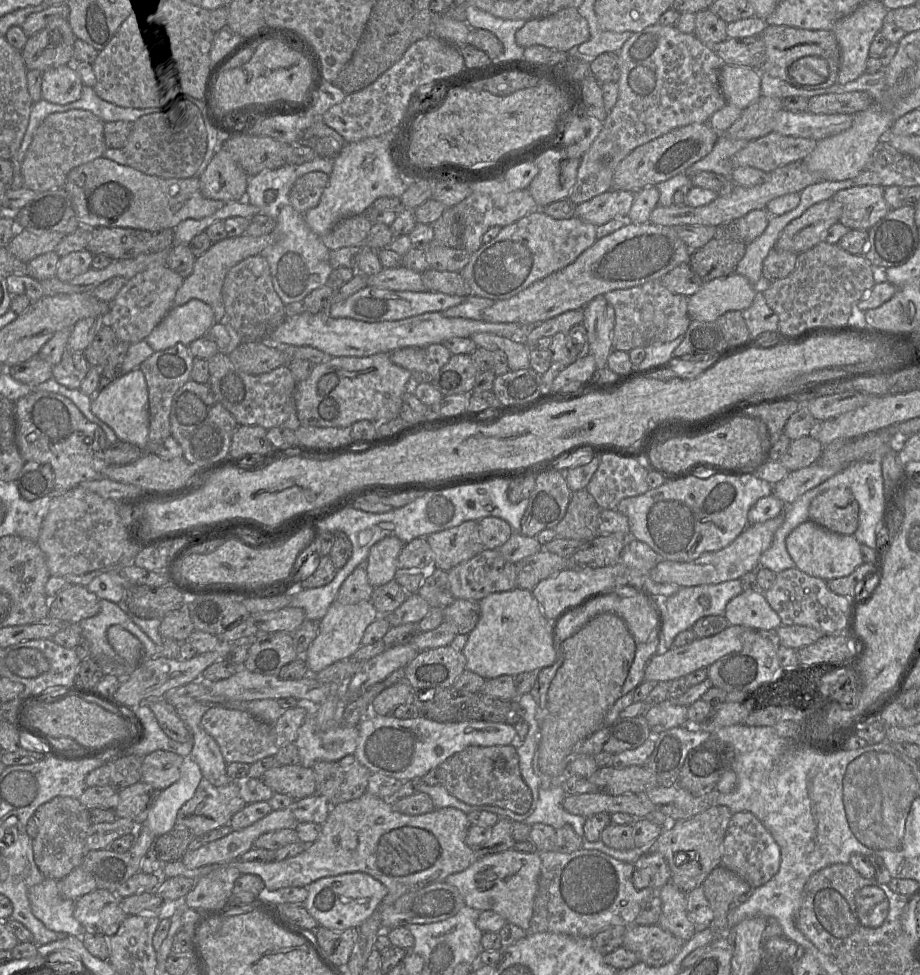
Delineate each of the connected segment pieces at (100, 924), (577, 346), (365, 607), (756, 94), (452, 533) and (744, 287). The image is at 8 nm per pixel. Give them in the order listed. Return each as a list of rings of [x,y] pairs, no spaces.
[[[97,888],[75,902],[74,917],[85,932],[114,935],[127,914],[121,906],[121,899],[107,889]]]
[[[582,324],[573,326],[567,332],[553,335],[549,346],[552,362],[569,366],[580,358],[589,354],[589,340]]]
[[[334,601],[325,616],[319,622],[319,632],[303,656],[310,674],[317,674],[327,666],[344,658],[352,658],[362,645],[362,637],[366,628],[376,620],[379,613],[370,601],[356,604],[341,604]]]
[[[724,64],[719,84],[727,104],[743,110],[762,96],[761,74],[751,67]]]
[[[474,520],[432,533],[426,540],[434,552],[433,567],[446,572],[485,549],[480,537],[479,523]]]
[[[736,272],[705,282],[698,292],[688,297],[690,322],[715,322],[726,312],[743,312],[753,303],[756,294],[756,286]]]

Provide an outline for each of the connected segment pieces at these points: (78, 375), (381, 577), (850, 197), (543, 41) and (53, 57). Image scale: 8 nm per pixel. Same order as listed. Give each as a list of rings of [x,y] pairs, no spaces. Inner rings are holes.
[[[67,352],[61,361],[53,366],[52,377],[69,389],[79,389],[89,369],[90,364],[83,352]]]
[[[387,536],[374,544],[366,561],[369,583],[375,588],[390,582],[398,570],[398,557],[404,543],[396,536]]]
[[[874,185],[853,186],[836,192],[832,198],[843,206],[839,222],[850,230],[868,231],[892,210],[883,193],[883,187]]]
[[[565,8],[552,15],[529,19],[515,34],[516,43],[523,47],[534,45],[545,46],[551,50],[567,52],[574,46],[588,41],[590,38],[587,20],[580,15],[578,8]]]
[[[52,18],[44,29],[28,38],[21,51],[26,69],[43,73],[50,68],[73,64],[74,41],[68,20]]]

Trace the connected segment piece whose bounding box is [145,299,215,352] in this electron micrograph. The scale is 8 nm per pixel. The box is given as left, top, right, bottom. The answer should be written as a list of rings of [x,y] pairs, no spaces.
[[[191,299],[184,305],[172,307],[145,340],[154,352],[177,343],[189,346],[207,335],[214,323],[213,309],[201,300]]]

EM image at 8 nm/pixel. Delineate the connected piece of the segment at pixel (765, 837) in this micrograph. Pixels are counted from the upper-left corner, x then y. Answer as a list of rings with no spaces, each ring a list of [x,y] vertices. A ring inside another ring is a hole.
[[[751,812],[733,813],[724,838],[722,865],[756,888],[779,871],[780,862],[780,847],[763,823]]]

